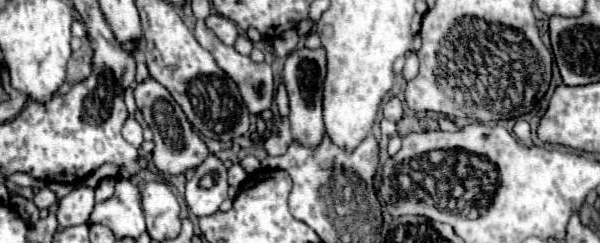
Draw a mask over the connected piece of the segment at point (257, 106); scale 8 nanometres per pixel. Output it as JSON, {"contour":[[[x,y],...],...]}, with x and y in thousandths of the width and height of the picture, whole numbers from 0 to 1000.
{"contour":[[[337,86],[327,95],[323,144],[327,144],[330,177],[333,177],[343,210],[353,218],[353,235],[357,235],[360,259],[363,259],[363,276],[367,276],[380,317],[387,317],[387,333],[397,350],[400,391],[403,391],[403,407],[407,407],[407,424],[410,424],[410,440],[413,440],[417,465],[427,473],[427,465],[433,465],[433,457],[440,457],[440,449],[450,449],[453,407],[457,407],[457,317],[453,317],[453,284],[450,284],[447,259],[423,259],[417,235],[400,226],[390,193],[373,185],[370,169],[360,160],[360,144],[357,144],[350,119],[340,111]]]}

